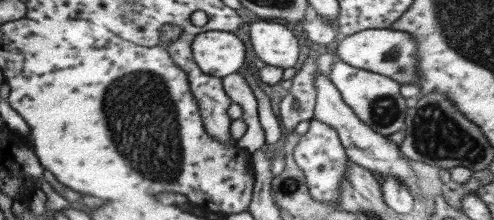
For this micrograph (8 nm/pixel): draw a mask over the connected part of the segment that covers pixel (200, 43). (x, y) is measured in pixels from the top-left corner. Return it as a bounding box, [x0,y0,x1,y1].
[190,31,246,77]

